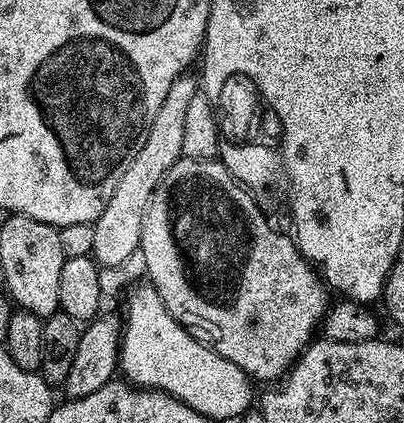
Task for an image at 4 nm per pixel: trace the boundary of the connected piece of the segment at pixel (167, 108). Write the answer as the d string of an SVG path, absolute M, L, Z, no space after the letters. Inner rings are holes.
M190 73L181 75L172 89L168 89L168 97L164 97L164 105L160 105L160 113L156 113L156 121L152 121L152 129L136 155L136 161L128 165L124 177L120 177L120 185L116 185L116 193L112 193L108 205L104 205L104 213L100 213L100 217L93 222L96 229L93 258L103 268L120 266L134 249L141 247L148 201L168 169L183 158L184 117L188 114L188 101L192 101L192 97L200 91L192 76Z

